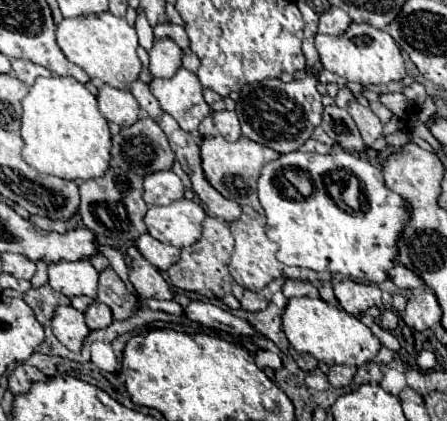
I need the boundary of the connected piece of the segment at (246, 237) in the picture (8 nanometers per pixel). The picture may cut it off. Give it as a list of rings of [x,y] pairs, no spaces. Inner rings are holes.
[[[243,207],[243,215],[233,221],[231,225],[231,233],[235,237],[235,249],[231,255],[231,263],[229,263],[229,273],[233,275],[233,279],[247,289],[253,291],[261,291],[267,283],[271,283],[277,277],[289,277],[289,279],[299,279],[299,281],[331,281],[331,273],[315,273],[311,269],[301,269],[301,267],[287,267],[281,261],[277,261],[275,257],[275,243],[265,235],[265,215],[257,213],[253,207]]]

